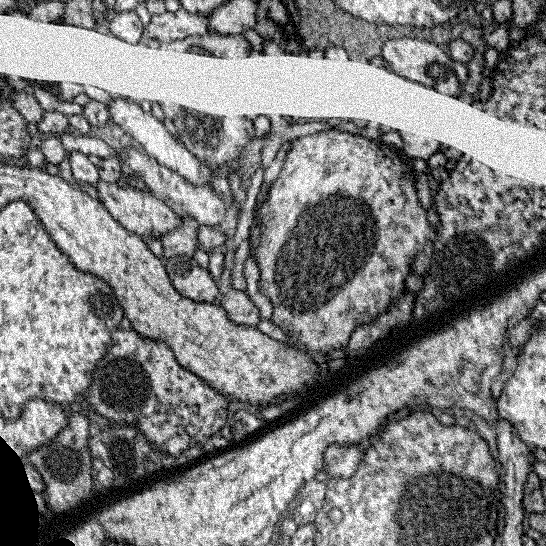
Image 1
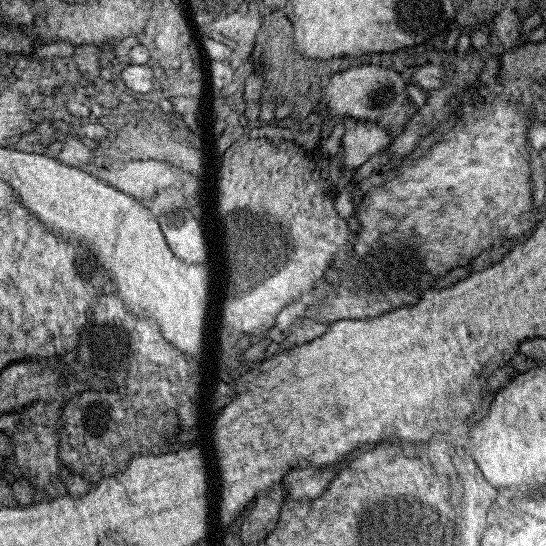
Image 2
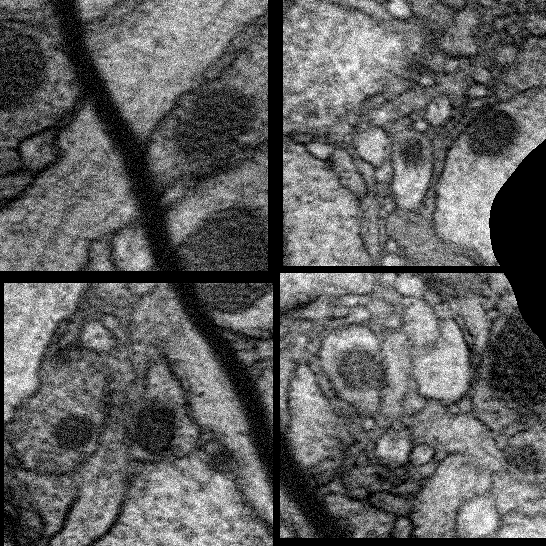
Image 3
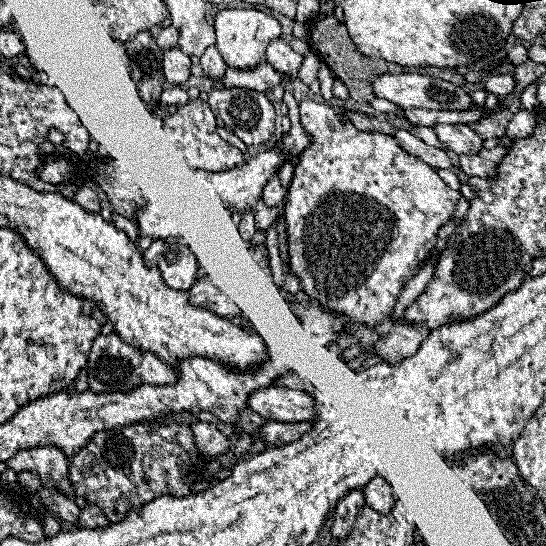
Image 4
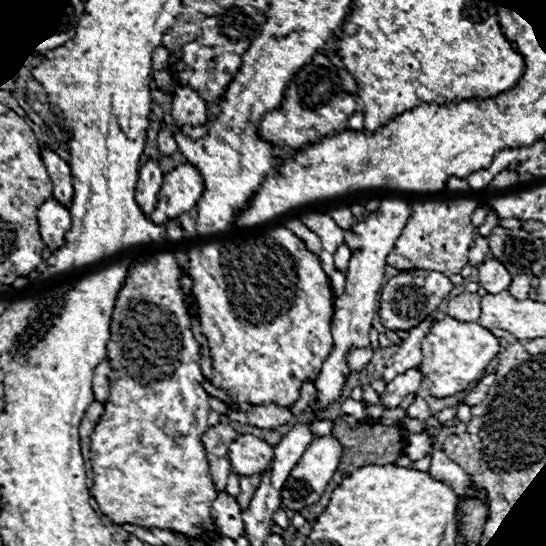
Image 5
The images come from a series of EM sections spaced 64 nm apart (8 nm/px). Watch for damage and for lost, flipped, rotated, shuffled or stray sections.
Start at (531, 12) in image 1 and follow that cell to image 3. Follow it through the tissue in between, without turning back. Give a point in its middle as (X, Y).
(504, 54)

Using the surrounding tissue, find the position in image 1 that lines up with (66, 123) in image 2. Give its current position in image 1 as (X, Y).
(69, 137)

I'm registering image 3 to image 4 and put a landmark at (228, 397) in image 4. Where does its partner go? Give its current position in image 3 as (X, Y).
(144, 313)

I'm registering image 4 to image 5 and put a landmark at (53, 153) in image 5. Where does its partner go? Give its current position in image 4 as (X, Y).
(338, 519)

